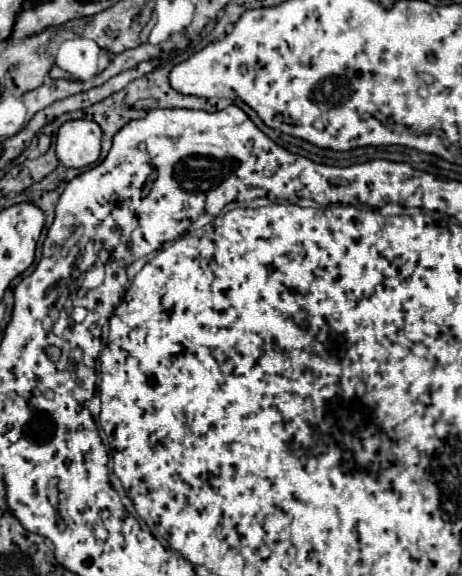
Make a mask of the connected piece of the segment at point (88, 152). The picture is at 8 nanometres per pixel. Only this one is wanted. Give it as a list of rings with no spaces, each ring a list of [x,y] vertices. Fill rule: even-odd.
[[[69,120],[57,132],[55,154],[67,168],[83,168],[97,162],[101,152],[101,128],[91,120]]]

